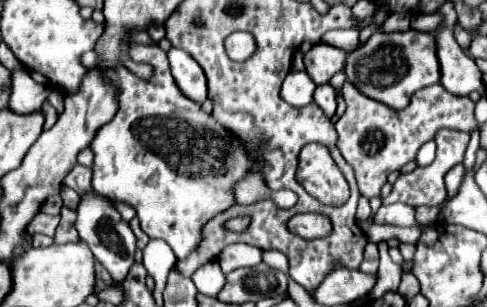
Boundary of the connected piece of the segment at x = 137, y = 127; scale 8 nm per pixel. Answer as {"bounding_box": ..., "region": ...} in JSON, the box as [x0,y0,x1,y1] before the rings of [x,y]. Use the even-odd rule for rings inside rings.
{"bounding_box":[90,44,254,260],"region":[[[134,44],[130,48],[130,56],[138,64],[150,64],[154,72],[152,78],[142,80],[130,70],[118,70],[118,82],[122,82],[122,102],[118,114],[112,122],[98,130],[94,144],[90,144],[94,152],[92,188],[102,196],[106,194],[110,200],[130,204],[138,214],[142,230],[150,238],[166,240],[176,258],[184,260],[192,254],[192,250],[198,250],[204,226],[216,214],[236,204],[234,184],[254,172],[254,154],[246,150],[246,144],[234,132],[226,130],[212,118],[212,114],[204,112],[198,102],[186,98],[180,92],[178,84],[172,78],[168,56],[164,50],[160,50],[158,46]]]}

